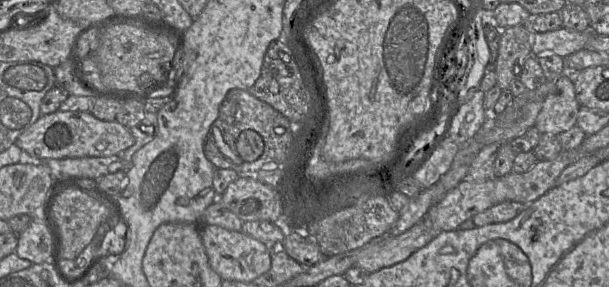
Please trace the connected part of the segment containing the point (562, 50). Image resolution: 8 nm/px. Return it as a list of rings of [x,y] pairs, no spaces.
[[[564,27],[544,33],[533,33],[531,55],[553,52],[561,57],[567,57],[584,49],[592,33],[590,30],[578,32]]]

